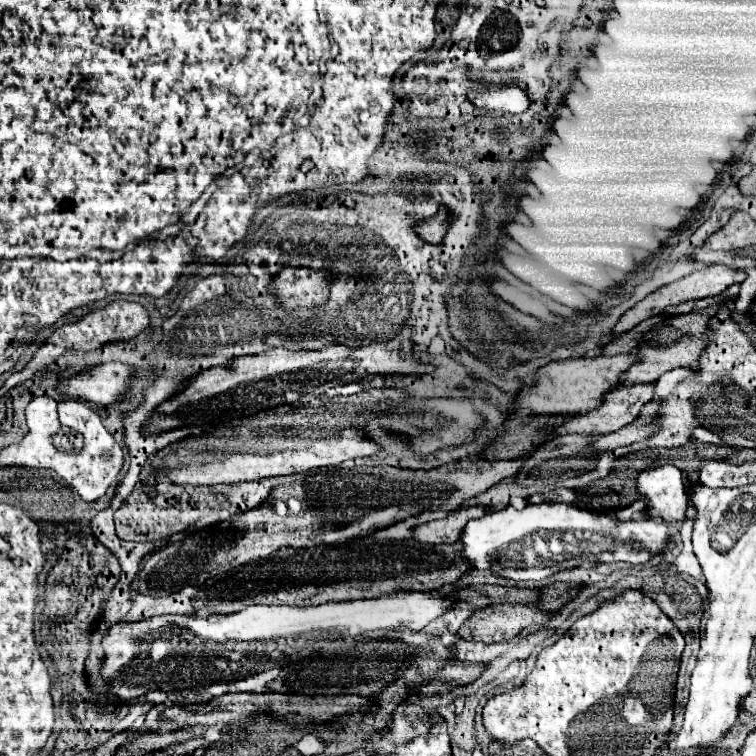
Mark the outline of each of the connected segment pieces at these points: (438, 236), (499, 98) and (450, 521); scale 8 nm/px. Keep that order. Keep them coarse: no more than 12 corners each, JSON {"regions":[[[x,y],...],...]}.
{"regions":[[[441,205],[435,217],[411,229],[423,241],[441,245],[453,215]],[[517,85],[469,93],[477,109],[523,113],[529,99]],[[483,507],[455,509],[413,529],[419,543],[455,543]]]}

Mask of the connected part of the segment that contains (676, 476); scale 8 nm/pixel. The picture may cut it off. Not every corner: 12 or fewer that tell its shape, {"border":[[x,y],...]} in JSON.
{"border":[[675,465],[635,479],[643,515],[683,523],[687,493]]}

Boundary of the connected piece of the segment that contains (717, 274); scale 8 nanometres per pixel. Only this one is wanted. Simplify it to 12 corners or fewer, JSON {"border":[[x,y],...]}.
{"border":[[723,265],[697,269],[659,287],[619,317],[613,335],[671,305],[715,297],[743,273]]}

